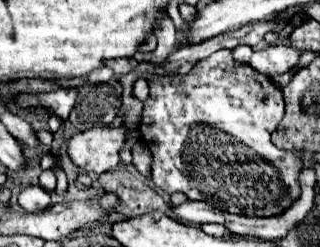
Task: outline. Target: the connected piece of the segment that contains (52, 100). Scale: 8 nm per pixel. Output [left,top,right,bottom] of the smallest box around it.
[18,87,78,119]

